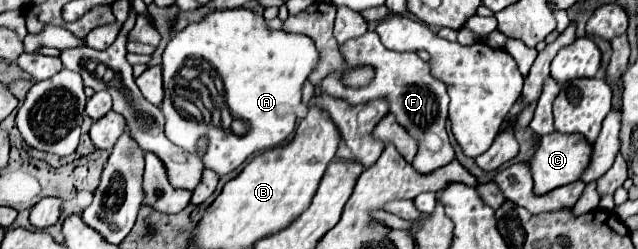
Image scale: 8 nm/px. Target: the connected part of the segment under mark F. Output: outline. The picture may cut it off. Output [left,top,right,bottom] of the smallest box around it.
[321,32,453,174]

